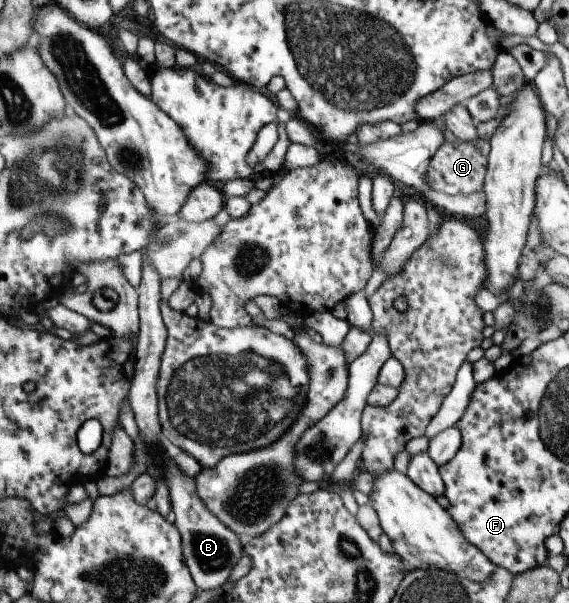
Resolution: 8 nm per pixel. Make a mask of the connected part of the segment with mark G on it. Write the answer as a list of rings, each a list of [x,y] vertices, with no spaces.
[[[457,141],[443,143],[431,161],[427,179],[432,190],[441,191],[448,195],[469,195],[482,190],[486,175],[486,157],[483,157],[473,141]]]

